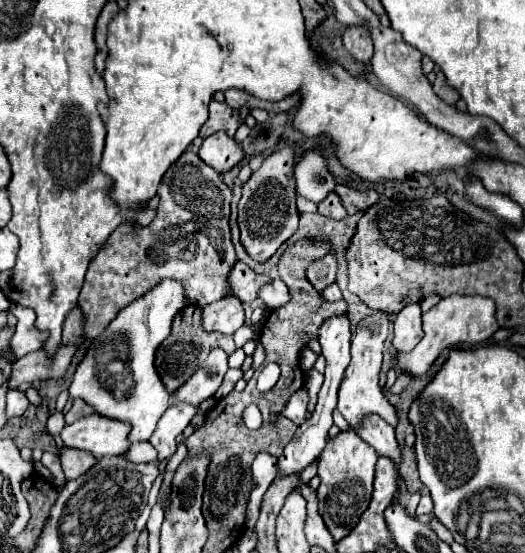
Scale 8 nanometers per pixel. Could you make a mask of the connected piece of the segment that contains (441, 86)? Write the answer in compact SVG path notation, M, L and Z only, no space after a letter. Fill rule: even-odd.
M438 71L438 73L436 73L434 91L436 91L436 95L438 95L442 101L446 101L446 103L450 103L450 105L456 105L456 101L460 99L458 91L446 85L446 79L444 79L444 73L442 73L442 71Z

